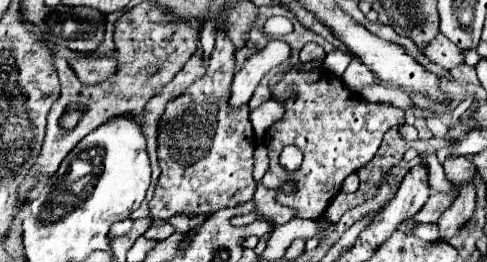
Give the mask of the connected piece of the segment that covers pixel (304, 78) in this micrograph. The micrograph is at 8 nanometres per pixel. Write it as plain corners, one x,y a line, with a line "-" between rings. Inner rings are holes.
325,67
287,73
283,81
277,83
275,93
287,93
283,97
287,111
285,117
265,133
271,167
261,183
267,189
279,189
287,181
295,183
295,193
279,193
277,203
297,209
297,215
303,219
319,219
331,199
341,191
343,179
375,157
381,139
389,129
405,123
405,111
389,103
363,101
339,75
-
291,143
303,151
303,165
295,173
289,173
279,165
279,153

